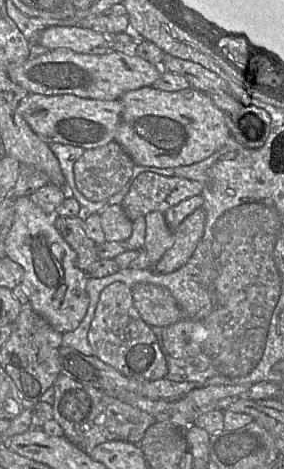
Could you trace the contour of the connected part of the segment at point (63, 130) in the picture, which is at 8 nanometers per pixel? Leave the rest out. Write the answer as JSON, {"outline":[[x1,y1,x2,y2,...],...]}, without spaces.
{"outline":[[29,94,17,107,20,116,46,143,61,143,85,150,99,148,115,140,122,111,123,106,119,99,95,100,69,94]]}

